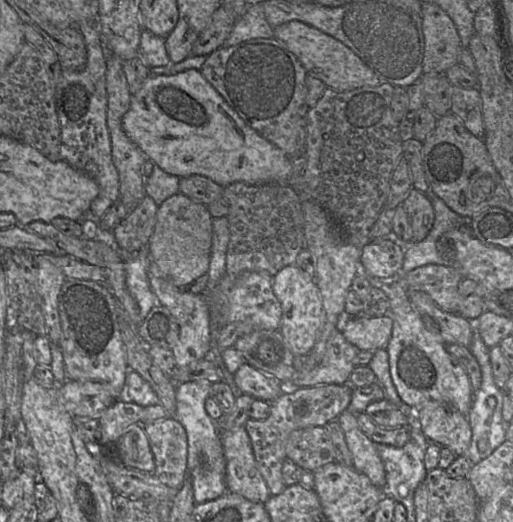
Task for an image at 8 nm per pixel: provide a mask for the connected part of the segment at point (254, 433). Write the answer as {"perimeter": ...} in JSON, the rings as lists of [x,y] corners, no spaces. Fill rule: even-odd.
{"perimeter":[[[323,384],[303,388],[287,388],[283,394],[270,402],[270,415],[263,421],[249,419],[244,428],[251,440],[258,469],[271,496],[280,494],[287,486],[282,476],[286,457],[286,443],[291,432],[312,426],[325,426],[337,420],[347,410],[354,387],[349,384]]]}

